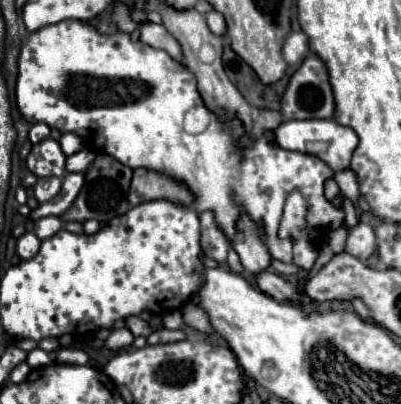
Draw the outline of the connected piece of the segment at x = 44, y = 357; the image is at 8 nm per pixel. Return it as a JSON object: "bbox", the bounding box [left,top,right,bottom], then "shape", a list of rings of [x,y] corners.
{"bbox":[26,348,54,368],"shape":[[[34,348],[32,352],[28,352],[28,358],[26,358],[26,364],[30,368],[40,368],[40,366],[50,366],[54,360],[48,352],[40,350],[40,348]]]}

